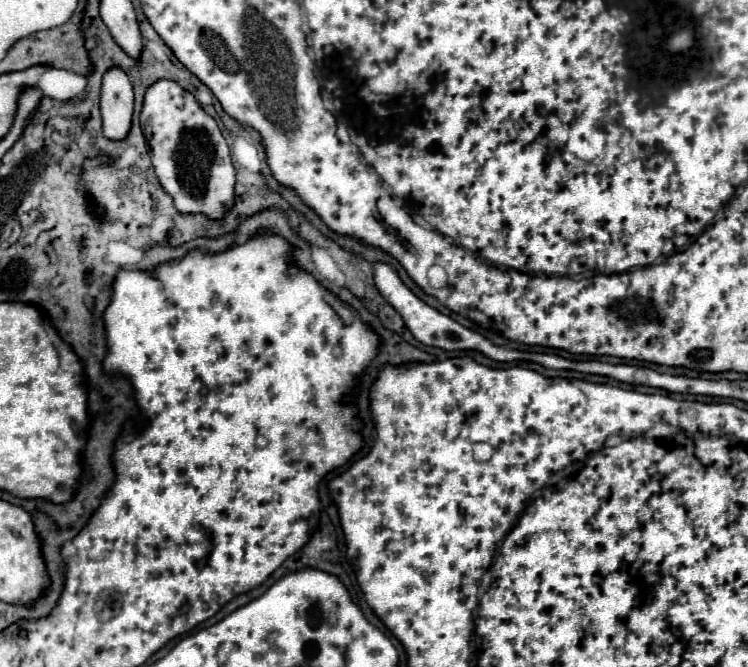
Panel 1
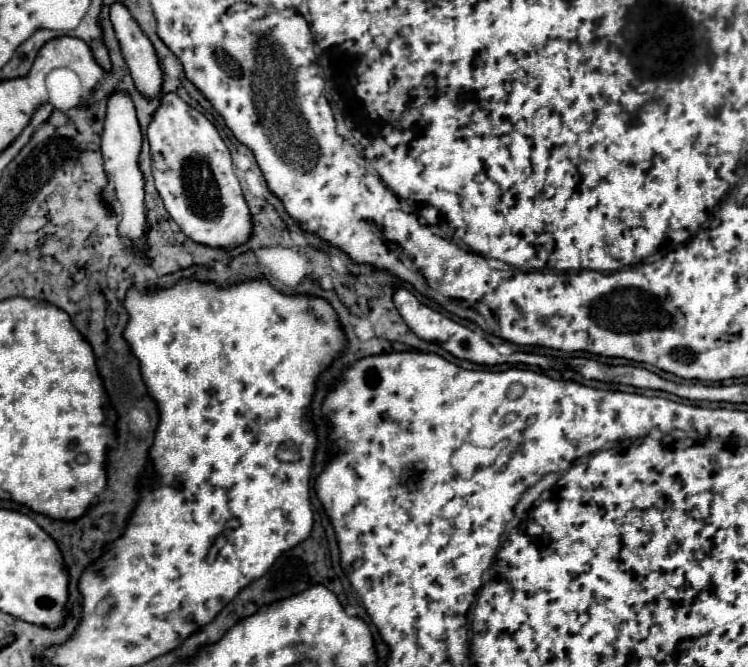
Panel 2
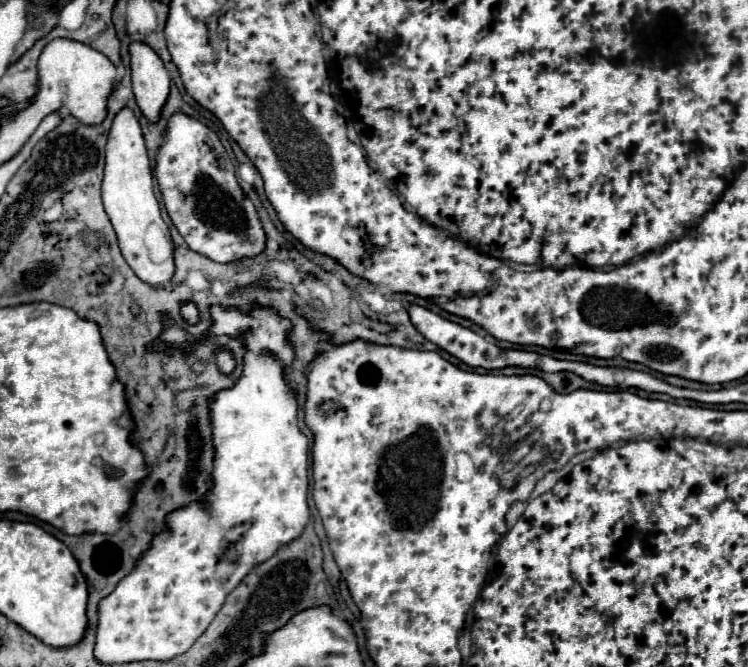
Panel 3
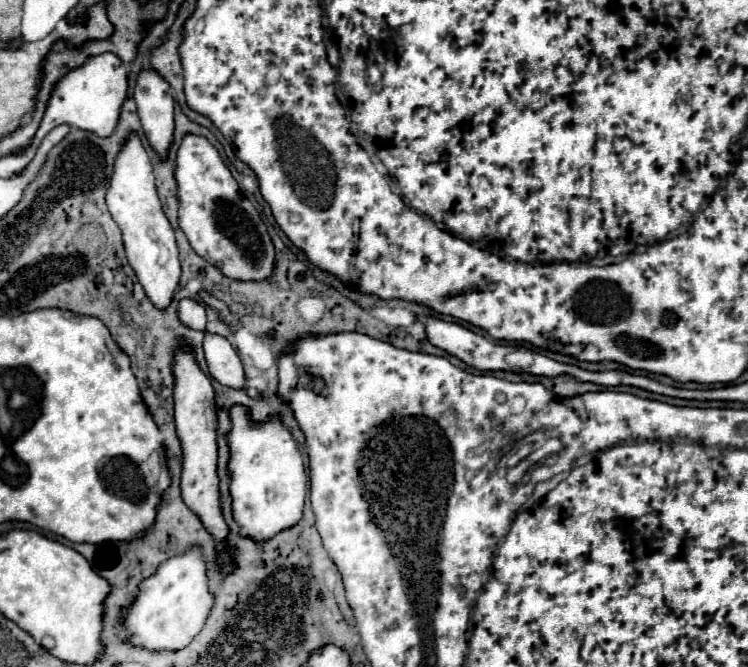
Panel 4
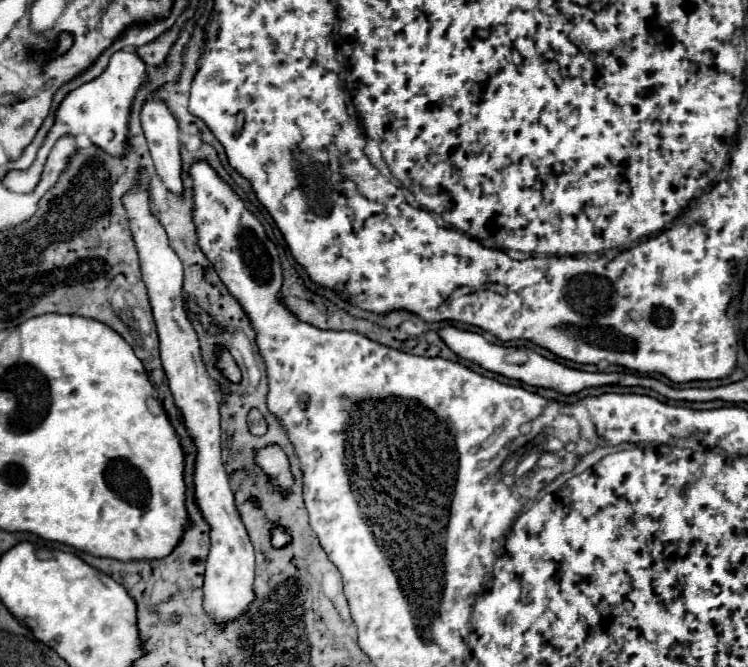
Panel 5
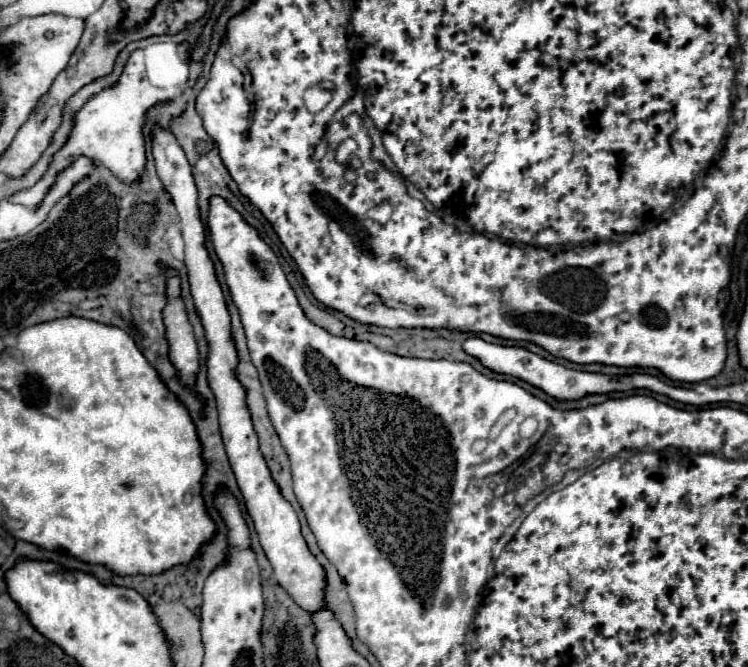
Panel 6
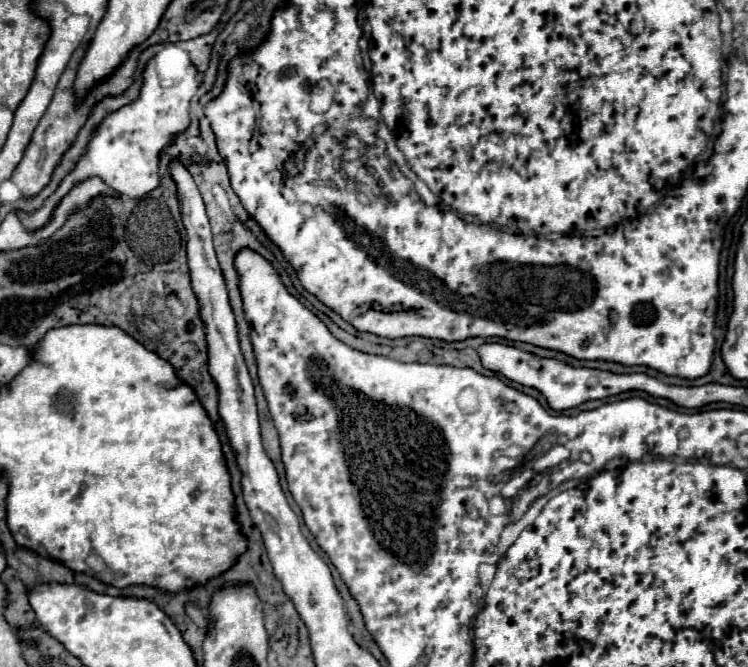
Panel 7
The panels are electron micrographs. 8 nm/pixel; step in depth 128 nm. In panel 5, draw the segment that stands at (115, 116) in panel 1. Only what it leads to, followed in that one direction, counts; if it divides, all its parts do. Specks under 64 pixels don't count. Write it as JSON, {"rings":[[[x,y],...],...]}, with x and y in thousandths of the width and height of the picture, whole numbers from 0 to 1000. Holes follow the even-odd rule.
{"rings":[[[179,270],[163,294],[163,309],[174,336],[174,348],[182,366],[190,420],[198,435],[206,483],[214,504],[217,549],[227,573],[233,606],[241,618],[241,630],[249,639],[254,657],[262,666],[259,690],[259,753],[270,777],[281,789],[281,831],[275,840],[273,864],[273,912],[286,924],[289,933],[299,936],[324,924],[332,906],[340,900],[340,822],[332,810],[329,792],[313,762],[313,738],[305,726],[305,711],[294,687],[294,606],[291,591],[283,582],[283,570],[267,537],[267,513],[251,480],[243,444],[243,393],[230,375],[225,351],[214,330],[201,315],[201,291],[187,270]]]}

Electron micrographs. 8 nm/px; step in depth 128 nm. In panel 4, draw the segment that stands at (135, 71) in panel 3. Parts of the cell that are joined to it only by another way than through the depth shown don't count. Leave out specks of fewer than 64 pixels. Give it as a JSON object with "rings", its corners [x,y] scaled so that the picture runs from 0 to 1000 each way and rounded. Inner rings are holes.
{"rings":[[[190,105],[179,132],[184,174],[203,222],[222,234],[233,201],[233,144],[227,126],[209,105]]]}

